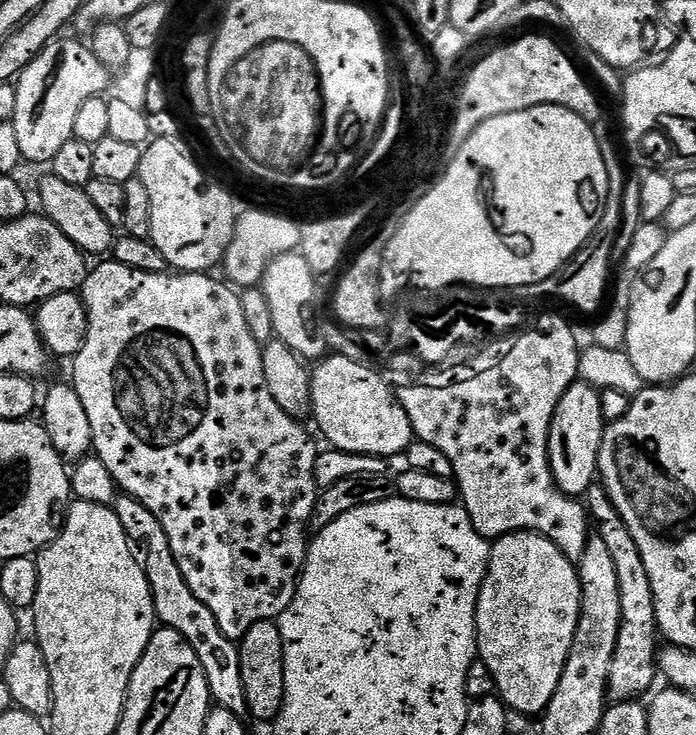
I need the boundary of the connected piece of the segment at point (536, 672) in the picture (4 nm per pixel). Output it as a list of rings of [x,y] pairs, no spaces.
[[[511,532],[492,544],[488,572],[484,575],[476,603],[476,651],[479,663],[488,667],[496,683],[495,691],[513,713],[525,712],[528,716],[539,717],[548,707],[568,661],[579,617],[580,574],[577,565],[568,561],[566,554],[562,554],[550,538],[539,536],[537,532]]]

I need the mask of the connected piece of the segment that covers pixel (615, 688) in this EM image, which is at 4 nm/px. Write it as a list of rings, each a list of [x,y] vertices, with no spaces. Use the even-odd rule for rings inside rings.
[[[597,482],[586,493],[586,507],[591,523],[598,527],[602,542],[610,549],[610,558],[614,558],[614,570],[618,573],[618,594],[622,602],[622,622],[618,630],[618,646],[614,650],[614,662],[608,679],[608,699],[612,702],[621,700],[639,701],[643,692],[653,691],[652,683],[658,680],[658,629],[654,594],[650,586],[650,574],[642,562],[642,554],[634,543],[634,534],[626,530],[622,514],[610,502],[603,484]]]

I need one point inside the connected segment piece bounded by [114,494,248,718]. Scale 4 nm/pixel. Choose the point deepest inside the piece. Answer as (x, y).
(174, 602)

